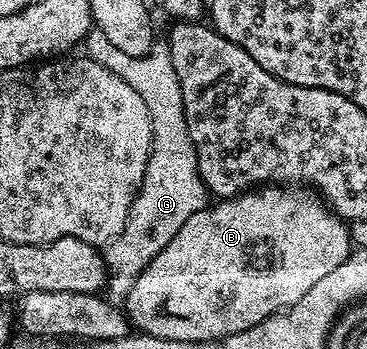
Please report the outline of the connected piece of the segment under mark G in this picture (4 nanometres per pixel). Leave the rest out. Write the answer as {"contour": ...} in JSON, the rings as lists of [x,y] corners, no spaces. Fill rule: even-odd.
{"contour":[[[92,28],[85,39],[86,57],[97,64],[109,68],[111,74],[121,76],[141,100],[145,100],[145,108],[149,108],[151,121],[151,151],[147,153],[145,176],[141,180],[141,188],[129,208],[129,216],[125,220],[125,228],[108,242],[105,247],[105,261],[112,279],[126,288],[135,281],[145,267],[151,263],[177,236],[177,231],[193,216],[193,212],[201,212],[209,204],[207,186],[201,180],[195,145],[189,140],[189,128],[185,124],[185,108],[181,100],[181,84],[177,80],[177,71],[173,68],[171,49],[166,41],[159,40],[145,56],[134,58],[125,56],[118,48],[113,48],[109,40],[105,40],[105,32]]]}

